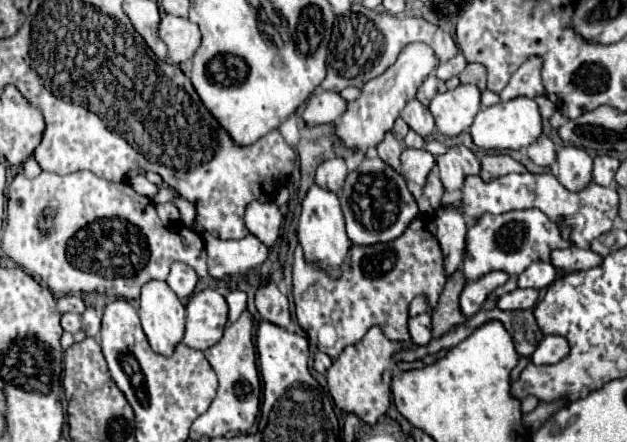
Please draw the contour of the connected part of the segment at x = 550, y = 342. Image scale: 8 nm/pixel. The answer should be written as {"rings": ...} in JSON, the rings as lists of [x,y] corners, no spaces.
{"rings":[[[546,335],[536,347],[536,351],[532,355],[532,363],[536,363],[536,365],[558,363],[568,353],[570,353],[570,345],[568,345],[568,341],[564,337],[560,337],[560,335]]]}

